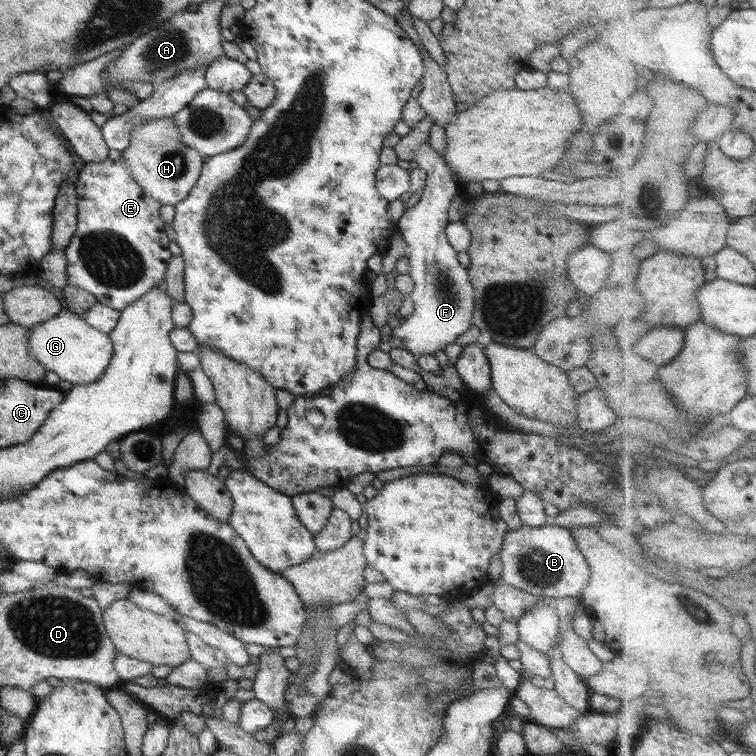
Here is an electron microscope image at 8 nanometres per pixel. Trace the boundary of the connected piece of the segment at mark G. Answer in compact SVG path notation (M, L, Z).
M63 308L60 314L42 321L30 329L28 352L47 371L55 372L60 379L77 385L98 381L110 365L114 348L109 334L104 334L90 326L76 312Z

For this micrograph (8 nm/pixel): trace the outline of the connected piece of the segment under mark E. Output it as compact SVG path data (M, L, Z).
M102 160L84 165L74 180L77 192L77 228L64 253L68 266L68 286L90 292L98 303L122 311L150 290L160 286L165 277L169 260L173 257L168 249L170 238L164 232L165 222L160 217L163 204L152 198L134 180L126 160Z

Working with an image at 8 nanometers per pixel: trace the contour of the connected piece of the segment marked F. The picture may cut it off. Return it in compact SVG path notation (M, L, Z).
M430 143L418 146L414 161L427 174L426 186L418 204L406 208L397 221L397 228L406 244L410 265L408 275L414 282L414 289L408 295L414 304L414 311L402 319L399 326L392 328L392 335L404 341L406 350L414 356L426 356L444 351L448 344L471 327L470 316L475 306L475 290L470 282L468 269L458 261L456 249L448 242L445 228L448 224L448 208L454 196L462 187L452 179L453 171Z

